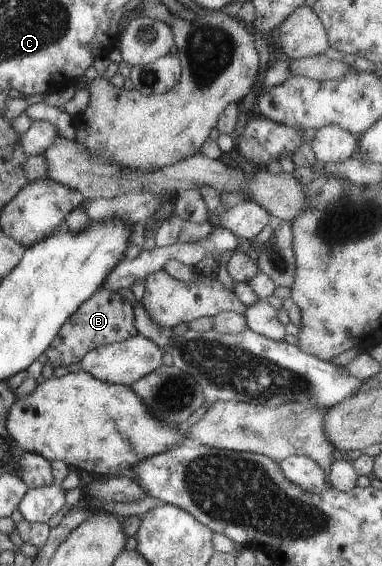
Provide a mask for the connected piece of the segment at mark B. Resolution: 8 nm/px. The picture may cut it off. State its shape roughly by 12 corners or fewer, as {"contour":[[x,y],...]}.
{"contour":[[101,287],[44,353],[53,370],[137,334],[133,304]]}

